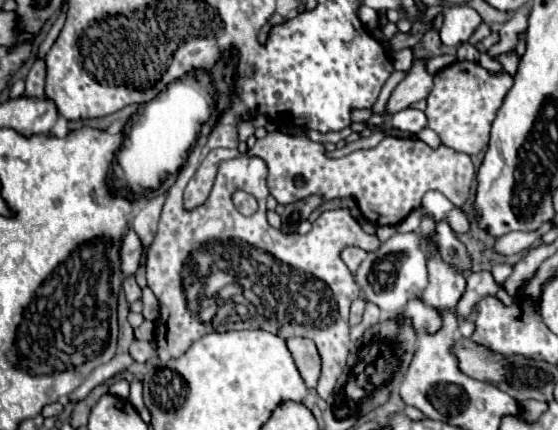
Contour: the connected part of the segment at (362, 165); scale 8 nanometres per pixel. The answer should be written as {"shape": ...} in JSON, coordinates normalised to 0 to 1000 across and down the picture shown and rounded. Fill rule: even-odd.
{"shape":[[[482,305],[471,323],[461,323],[446,360],[475,370],[482,388],[478,435],[496,472],[518,477],[557,453],[572,453],[579,467],[633,458],[651,505],[668,523],[719,519],[754,472],[754,458],[769,440],[783,440],[808,472],[830,477],[841,463],[851,416],[851,388],[837,356],[794,337],[776,351],[751,323],[722,319],[690,319],[668,347],[633,351],[611,370],[593,370],[575,333],[561,333],[539,314],[518,319],[504,305]]]}

